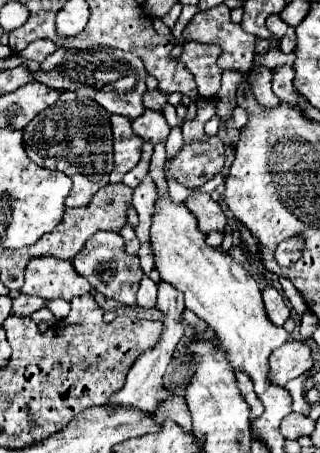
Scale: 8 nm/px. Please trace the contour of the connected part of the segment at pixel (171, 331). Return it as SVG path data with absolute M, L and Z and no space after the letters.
M158 282L158 304L156 304L158 310L164 312L164 330L162 330L162 338L160 342L150 348L148 352L144 352L138 362L134 362L134 366L130 368L128 372L128 380L126 380L126 386L118 392L112 394L110 398L110 404L112 406L136 406L136 408L142 408L142 410L150 410L154 412L158 408L160 402L164 402L168 398L168 390L164 386L164 374L174 358L174 348L178 344L178 340L182 338L184 334L184 324L180 320L180 314L184 310L184 298L182 298L182 292L180 290L174 290L174 286L170 286L168 282Z

